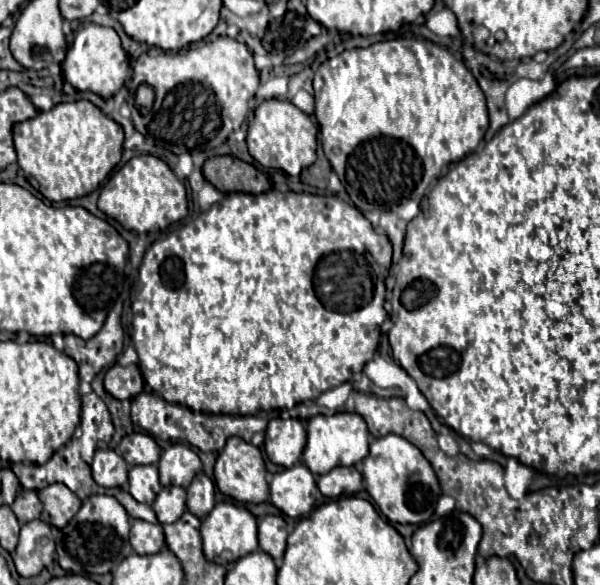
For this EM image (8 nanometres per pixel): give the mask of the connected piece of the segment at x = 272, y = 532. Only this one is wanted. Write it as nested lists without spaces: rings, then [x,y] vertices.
[[[264,516],[258,520],[260,548],[274,558],[276,566],[282,562],[282,556],[286,550],[286,536],[288,536],[288,530],[282,516]]]

